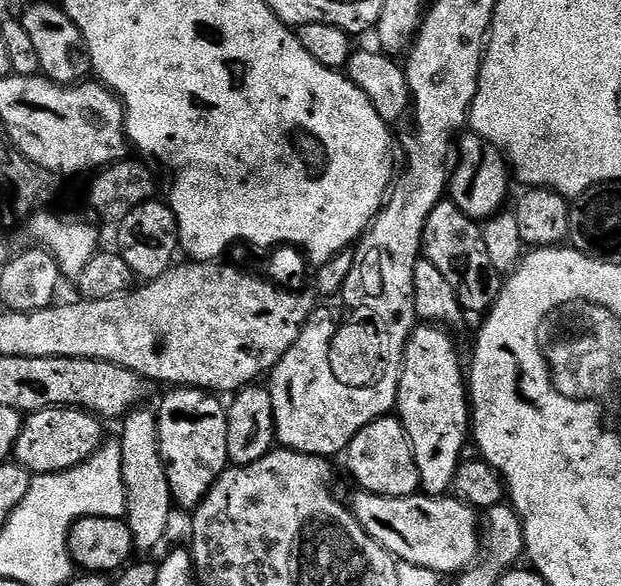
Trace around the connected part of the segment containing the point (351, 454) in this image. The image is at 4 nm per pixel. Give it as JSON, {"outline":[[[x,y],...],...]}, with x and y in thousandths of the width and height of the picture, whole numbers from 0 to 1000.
{"outline":[[[623,708],[607,712],[593,729],[586,729],[567,749],[567,756],[557,765],[554,775],[557,800],[570,812],[570,821],[576,826],[575,833],[586,841],[604,841],[620,848],[663,848],[675,840],[676,811],[670,804],[670,783],[663,776],[663,763],[657,742],[651,735],[646,718],[639,710]]]}

